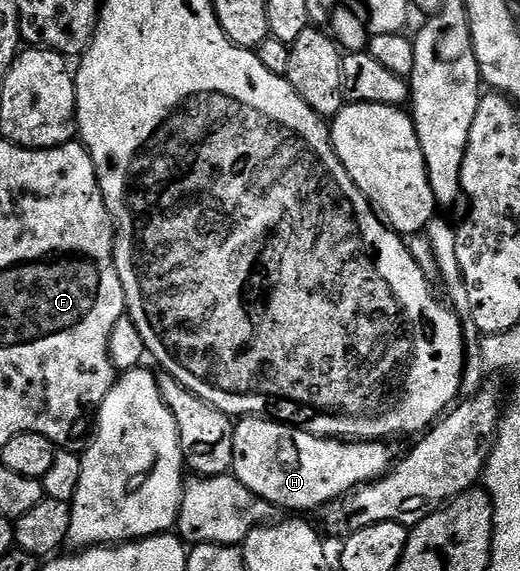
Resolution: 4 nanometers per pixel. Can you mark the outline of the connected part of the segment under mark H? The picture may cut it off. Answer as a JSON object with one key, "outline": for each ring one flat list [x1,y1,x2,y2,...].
{"outline":[[249,416,240,419,231,429,231,466,230,471,253,494,262,500,268,500,276,509,288,508,291,514,307,514,321,510,340,496,354,492,361,484,369,484,378,480,390,469,393,455,383,442,348,442,332,440,329,436,314,436,302,432,300,428,292,428,289,424,281,424,278,420,263,416]]}

